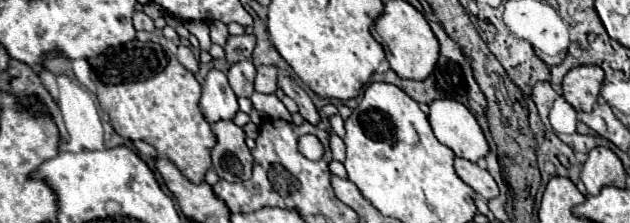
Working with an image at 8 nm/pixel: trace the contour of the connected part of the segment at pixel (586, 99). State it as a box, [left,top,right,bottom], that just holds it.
[562,65,604,111]

